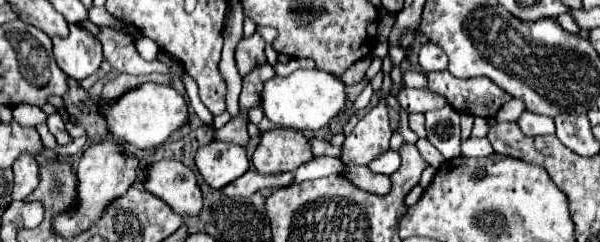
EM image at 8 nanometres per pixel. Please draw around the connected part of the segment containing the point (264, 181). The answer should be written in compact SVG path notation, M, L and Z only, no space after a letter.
M250 169L242 179L234 179L234 183L228 183L222 187L222 193L226 197L250 197L252 193L264 189L264 187L284 187L290 185L294 179L294 173L280 173L280 175L260 175L258 171Z

